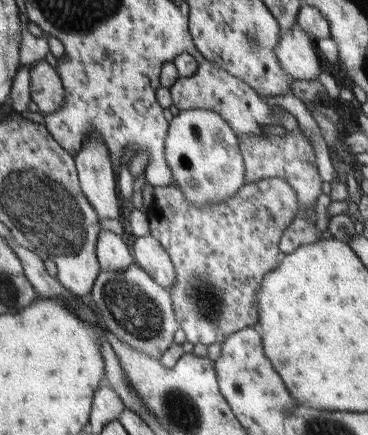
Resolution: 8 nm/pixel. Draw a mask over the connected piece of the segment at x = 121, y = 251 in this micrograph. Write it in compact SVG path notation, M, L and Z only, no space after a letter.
M102 230L99 236L98 260L102 271L113 272L123 272L136 262L121 235L107 230Z

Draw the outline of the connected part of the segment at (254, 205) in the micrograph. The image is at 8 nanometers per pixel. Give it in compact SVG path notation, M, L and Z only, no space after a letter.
M271 178L246 184L235 196L211 206L195 206L187 200L183 188L177 184L155 187L152 207L147 211L150 218L150 234L157 238L177 266L178 284L170 289L177 322L189 343L223 345L235 332L248 327L258 327L259 290L263 278L279 267L283 253L280 245L287 228L291 227L299 212L295 190L287 180Z

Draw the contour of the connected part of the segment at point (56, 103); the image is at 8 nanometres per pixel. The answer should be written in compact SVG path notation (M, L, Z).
M43 60L30 69L32 101L44 116L58 110L65 102L66 90L56 65Z

